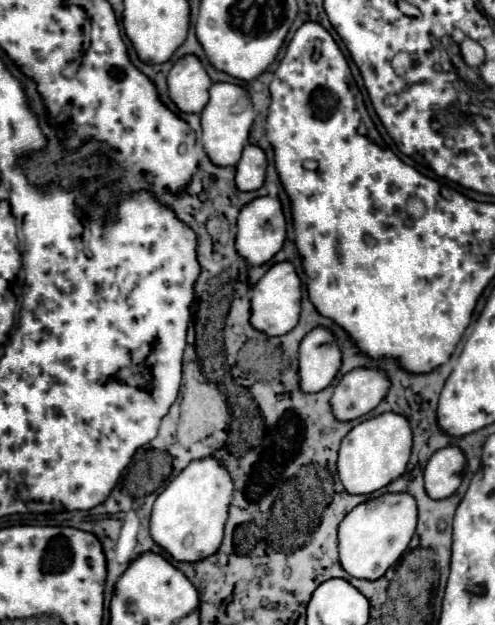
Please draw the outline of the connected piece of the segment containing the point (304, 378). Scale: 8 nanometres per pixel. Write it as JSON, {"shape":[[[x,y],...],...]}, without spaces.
{"shape":[[[325,328],[311,330],[299,346],[299,388],[307,394],[327,388],[341,366],[341,350]]]}

